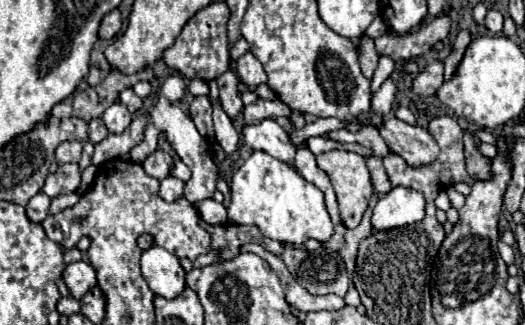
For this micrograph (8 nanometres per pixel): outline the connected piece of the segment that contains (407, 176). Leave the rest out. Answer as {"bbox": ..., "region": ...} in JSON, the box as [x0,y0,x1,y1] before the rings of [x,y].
{"bbox":[384,116,474,196],"region":[[[440,116],[440,118],[434,118],[430,120],[430,126],[428,126],[428,132],[432,134],[432,138],[436,140],[436,144],[440,146],[440,156],[434,164],[430,166],[422,166],[422,168],[410,168],[398,154],[390,154],[388,158],[384,158],[384,168],[386,168],[386,174],[390,178],[390,184],[392,186],[410,186],[410,188],[434,188],[434,196],[440,192],[440,188],[444,188],[444,182],[466,182],[466,184],[472,184],[474,180],[468,176],[466,172],[466,166],[464,166],[464,146],[462,146],[462,128],[458,124],[458,120],[450,118],[450,116]]]}

